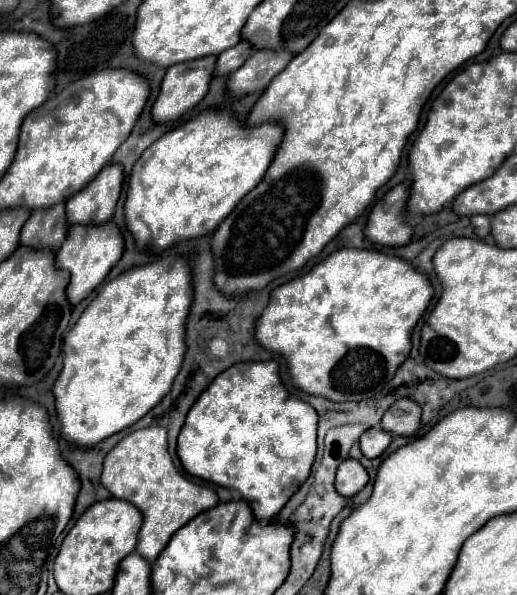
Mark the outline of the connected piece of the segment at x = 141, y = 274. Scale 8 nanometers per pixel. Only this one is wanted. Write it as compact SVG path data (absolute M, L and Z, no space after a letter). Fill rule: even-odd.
M181 254L165 256L165 258L159 258L159 260L153 260L145 266L133 266L133 268L121 272L117 278L109 280L99 290L99 294L91 300L87 310L81 314L81 318L77 320L77 324L73 326L73 330L65 338L65 344L63 344L63 370L61 370L57 382L53 386L57 416L59 416L59 422L61 422L61 434L69 442L91 446L91 444L101 442L103 438L109 438L111 434L115 434L115 432L131 426L139 418L143 418L171 390L171 384L173 384L175 376L179 374L181 362L183 362L183 356L185 356L185 316L189 316L189 304L193 302L193 276L191 276L191 272L193 272L193 268L189 266L189 262Z

